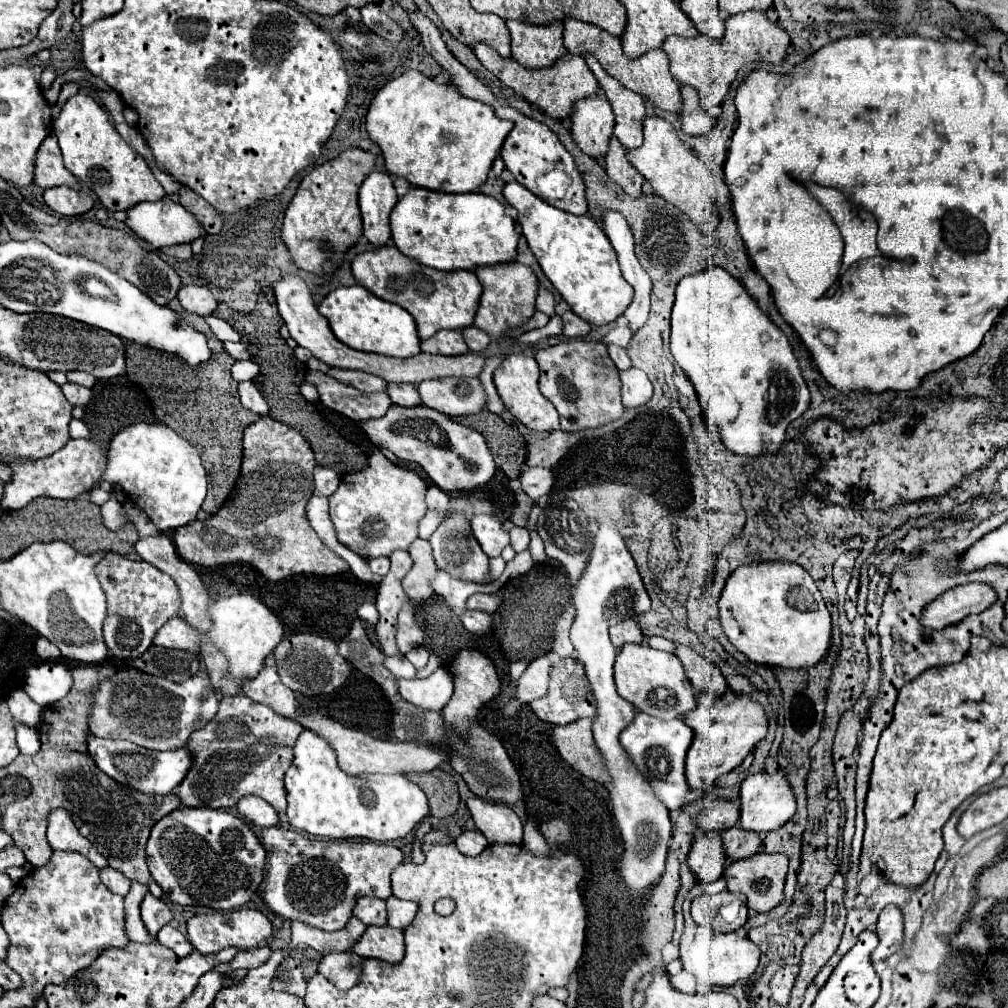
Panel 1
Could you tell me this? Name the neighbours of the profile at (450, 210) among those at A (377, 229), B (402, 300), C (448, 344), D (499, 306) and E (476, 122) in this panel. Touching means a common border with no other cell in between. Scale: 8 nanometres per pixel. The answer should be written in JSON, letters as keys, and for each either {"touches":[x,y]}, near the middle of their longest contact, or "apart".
{"A":{"touches":[389,218]},"B":{"touches":[428,265]},"C":"apart","D":{"touches":[495,264]},"E":{"touches":[443,191]}}

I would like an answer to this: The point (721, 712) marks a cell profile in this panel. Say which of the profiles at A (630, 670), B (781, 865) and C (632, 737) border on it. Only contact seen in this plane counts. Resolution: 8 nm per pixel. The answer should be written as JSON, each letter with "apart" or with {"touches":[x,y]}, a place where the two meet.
{"A":{"touches":[692,709]},"B":"apart","C":{"touches":[687,752]}}

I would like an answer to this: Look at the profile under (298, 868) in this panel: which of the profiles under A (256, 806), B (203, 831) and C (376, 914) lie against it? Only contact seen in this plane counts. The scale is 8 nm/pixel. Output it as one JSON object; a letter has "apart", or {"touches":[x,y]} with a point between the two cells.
{"A":{"touches":[270,826]},"B":{"touches":[266,855]},"C":{"touches":[365,896]}}

